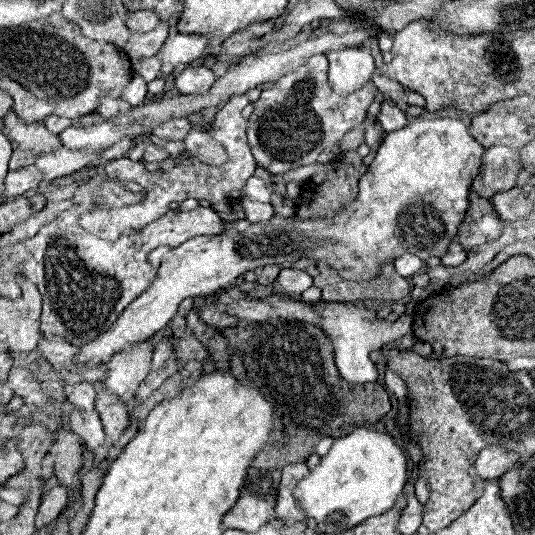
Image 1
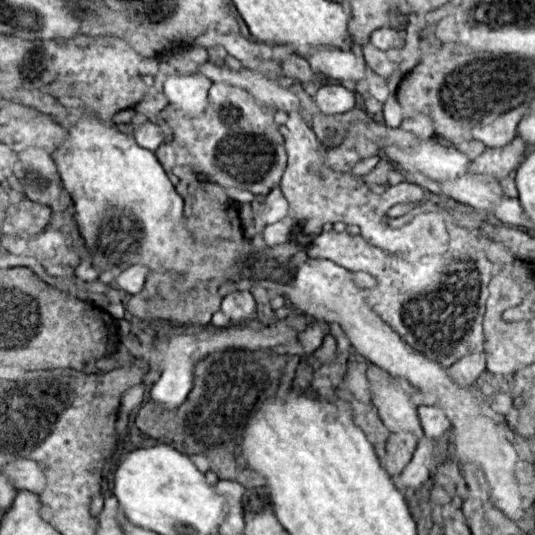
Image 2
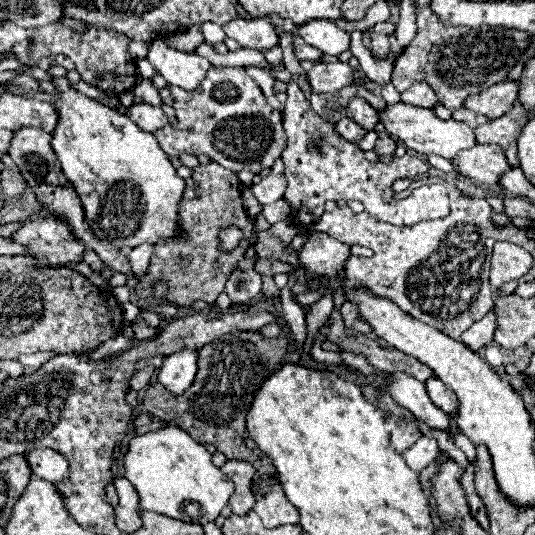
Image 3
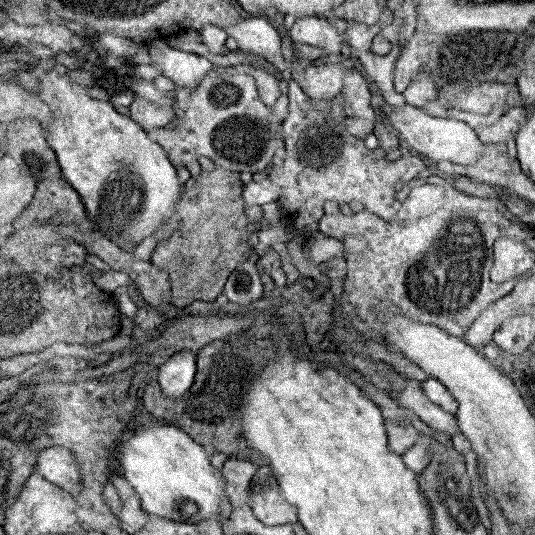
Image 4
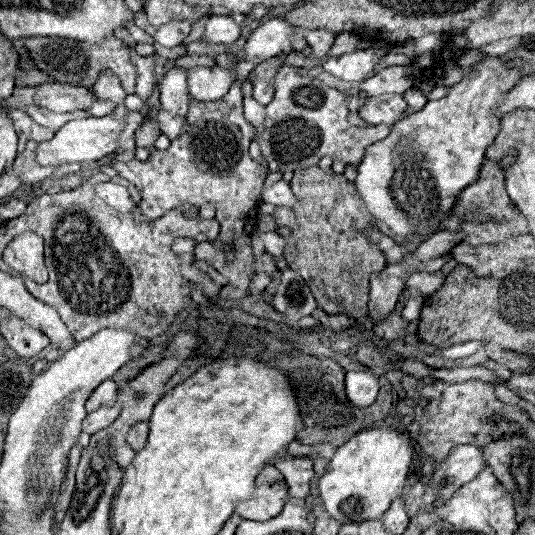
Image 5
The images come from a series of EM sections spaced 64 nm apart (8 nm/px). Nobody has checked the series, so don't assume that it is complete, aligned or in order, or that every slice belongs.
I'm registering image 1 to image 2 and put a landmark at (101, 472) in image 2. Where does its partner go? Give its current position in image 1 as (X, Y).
(419, 458)

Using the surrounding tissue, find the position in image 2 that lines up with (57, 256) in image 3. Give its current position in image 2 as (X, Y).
(53, 270)

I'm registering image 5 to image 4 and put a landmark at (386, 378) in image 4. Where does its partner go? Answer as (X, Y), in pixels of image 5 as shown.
(147, 379)

